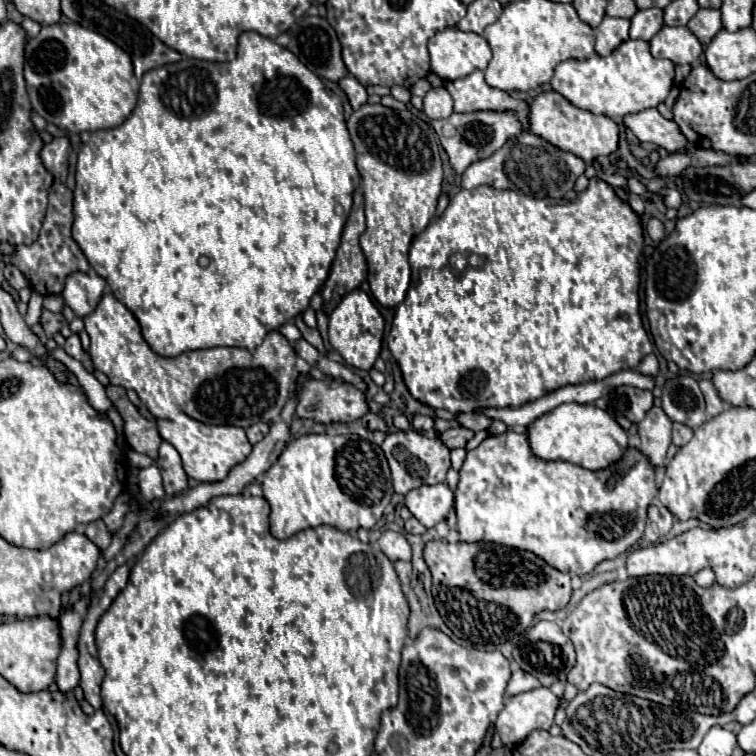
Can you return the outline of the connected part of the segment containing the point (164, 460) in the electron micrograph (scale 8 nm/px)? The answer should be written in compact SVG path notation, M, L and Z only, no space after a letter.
M162 442L156 466L160 466L160 472L162 472L166 496L174 496L174 494L184 492L188 488L188 476L182 468L180 454L176 452L176 448L172 444Z

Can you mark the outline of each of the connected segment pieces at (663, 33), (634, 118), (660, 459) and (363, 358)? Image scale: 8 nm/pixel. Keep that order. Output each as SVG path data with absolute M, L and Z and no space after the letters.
M664 26L652 40L654 58L668 58L674 64L694 64L702 54L702 44L686 26Z
M648 108L636 114L626 114L624 118L626 128L630 128L640 142L652 142L668 152L674 152L684 146L692 146L686 136L680 132L676 122L666 120L658 108Z
M652 408L648 410L646 418L638 424L638 434L642 440L640 452L648 456L650 464L660 470L666 460L666 450L670 446L670 430L672 430L672 420L664 414L662 408Z
M354 290L348 296L344 296L344 300L330 314L328 336L332 348L346 360L346 364L368 372L380 354L382 336L384 336L384 318L376 302L364 290Z

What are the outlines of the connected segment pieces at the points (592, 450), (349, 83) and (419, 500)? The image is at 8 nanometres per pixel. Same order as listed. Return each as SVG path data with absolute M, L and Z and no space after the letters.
M562 404L540 416L528 428L530 448L542 460L564 460L586 470L602 470L618 462L628 448L628 432L604 410L594 404Z
M344 76L338 84L346 92L346 96L348 96L354 110L358 110L366 102L366 88L360 82L356 82L354 76Z
M444 482L420 486L406 494L406 508L414 518L420 520L420 524L432 528L438 522L446 520L448 512L454 508L454 494Z

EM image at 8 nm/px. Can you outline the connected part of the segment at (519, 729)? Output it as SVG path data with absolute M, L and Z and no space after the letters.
M536 688L516 694L506 700L504 710L498 714L496 732L504 746L518 746L532 730L550 730L558 708L558 696L550 688Z

